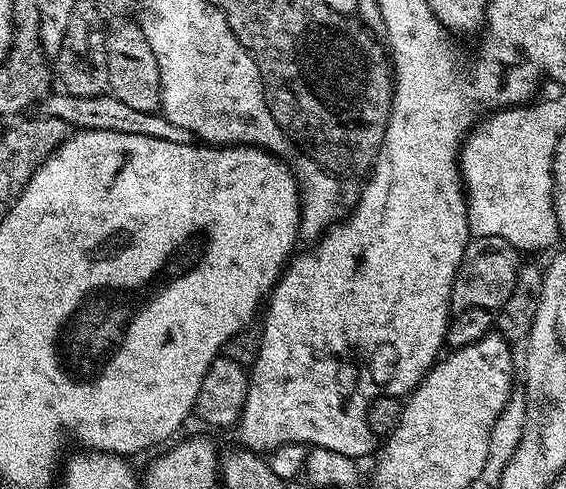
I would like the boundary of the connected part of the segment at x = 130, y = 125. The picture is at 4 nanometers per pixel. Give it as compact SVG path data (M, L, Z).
M63 90L53 91L38 104L39 111L45 116L62 118L69 126L79 126L90 130L118 130L118 134L146 134L150 138L162 138L166 142L191 144L194 137L190 130L182 130L182 126L174 126L162 114L134 110L134 106L126 106L122 98L111 94L96 97L74 97Z

